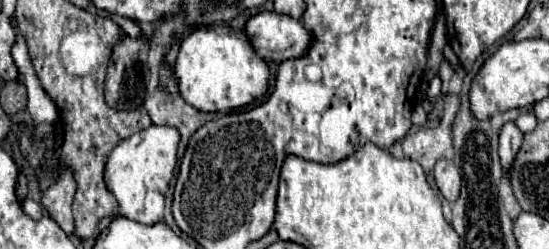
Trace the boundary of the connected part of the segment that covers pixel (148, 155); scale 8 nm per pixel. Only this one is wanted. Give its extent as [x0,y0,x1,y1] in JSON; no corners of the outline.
[104,125,180,225]

